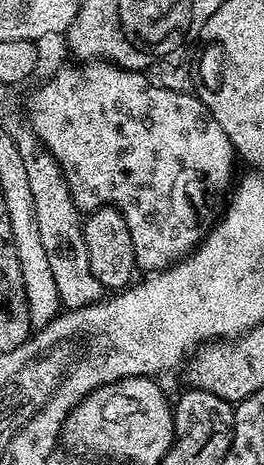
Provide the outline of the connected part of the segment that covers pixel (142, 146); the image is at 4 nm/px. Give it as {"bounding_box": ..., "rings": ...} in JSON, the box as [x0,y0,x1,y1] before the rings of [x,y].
{"bounding_box":[28,60,236,271],"rings":[[[104,60],[70,64],[74,65],[66,65],[63,69],[56,70],[54,77],[48,78],[31,95],[28,124],[46,150],[58,160],[62,174],[66,176],[66,182],[70,185],[70,198],[74,200],[74,206],[79,211],[93,211],[103,207],[113,207],[120,210],[124,223],[128,223],[128,231],[132,235],[135,266],[142,271],[168,269],[174,262],[182,260],[202,240],[204,225],[202,229],[202,217],[198,214],[198,209],[204,208],[205,205],[216,204],[218,196],[222,192],[225,194],[231,188],[232,182],[235,180],[234,161],[236,162],[236,154],[234,145],[228,139],[228,135],[224,135],[224,127],[220,127],[220,123],[216,123],[216,119],[202,102],[201,96],[195,95],[193,97],[193,92],[181,93],[175,89],[152,83],[152,81],[150,85],[145,72],[137,69],[122,69],[119,65],[111,65],[110,62]]]}

